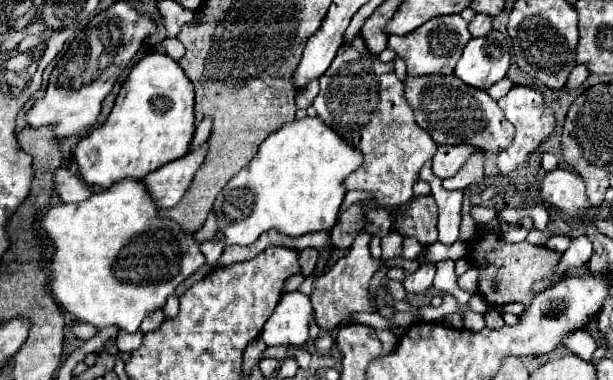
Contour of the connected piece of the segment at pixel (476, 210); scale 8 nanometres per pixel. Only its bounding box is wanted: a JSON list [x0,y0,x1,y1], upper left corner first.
[470,205,496,223]

